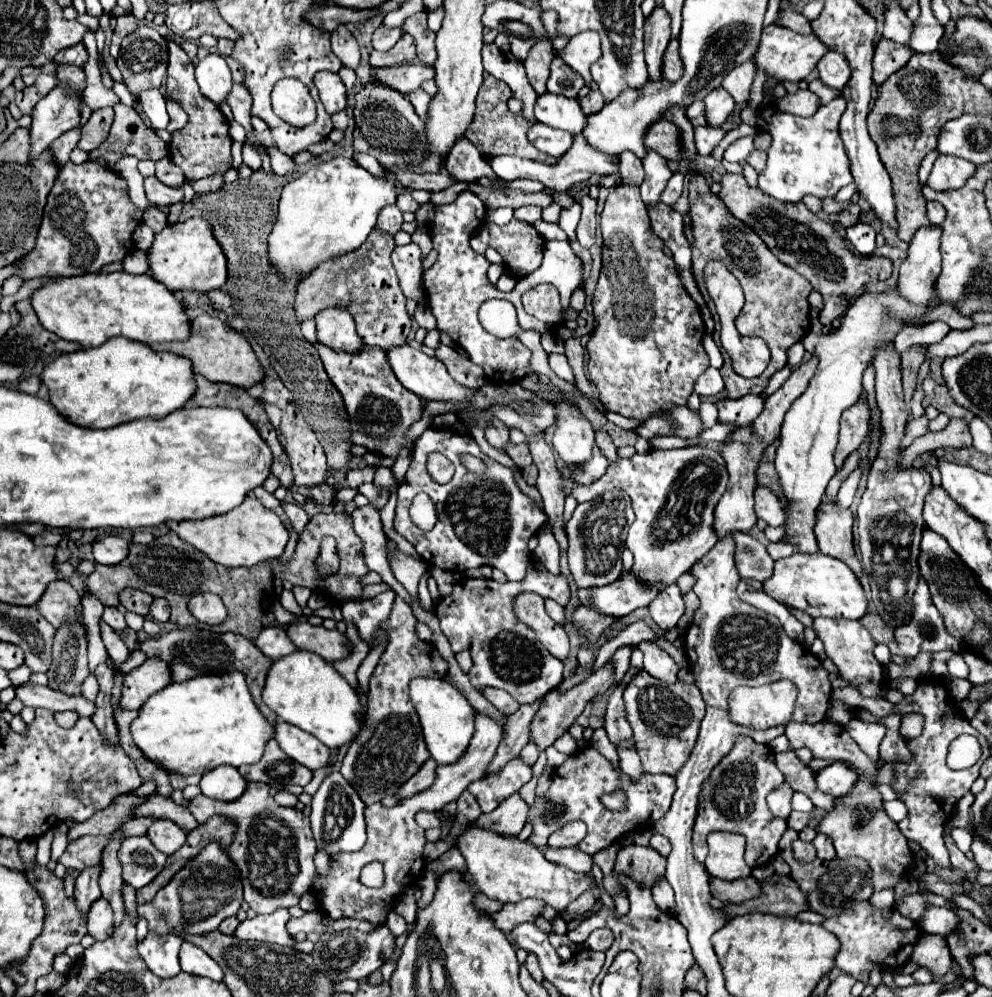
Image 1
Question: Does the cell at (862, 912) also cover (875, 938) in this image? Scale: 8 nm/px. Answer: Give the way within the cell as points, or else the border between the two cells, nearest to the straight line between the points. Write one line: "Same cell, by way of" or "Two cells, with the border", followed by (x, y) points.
Same cell, by way of (862, 932)

